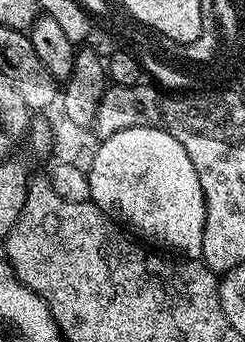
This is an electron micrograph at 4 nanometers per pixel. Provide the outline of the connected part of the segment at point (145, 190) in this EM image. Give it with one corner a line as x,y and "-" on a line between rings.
156,128
115,132
100,144
103,145
95,148
93,166
87,172
90,203
136,237
144,236
160,244
155,245
160,249
172,248
172,253
183,258
202,257
205,198
185,146
173,134

